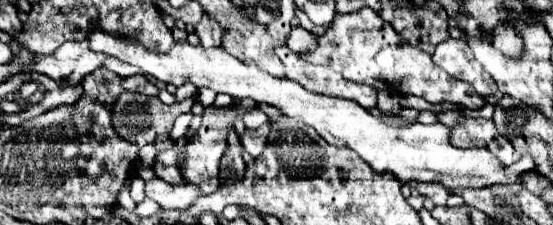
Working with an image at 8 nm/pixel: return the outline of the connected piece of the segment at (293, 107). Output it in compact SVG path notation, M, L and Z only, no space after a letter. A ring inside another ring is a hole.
M94 28L88 34L90 50L104 52L114 56L122 62L138 66L142 72L150 74L152 78L164 84L193 84L198 90L212 88L214 92L230 94L232 98L252 98L258 104L270 104L282 110L290 118L300 118L308 126L312 126L328 144L332 146L348 146L352 148L362 160L366 160L376 172L390 172L398 178L404 186L410 182L440 182L448 192L464 190L464 188L484 188L494 184L524 184L528 187L526 173L535 169L535 163L530 155L523 156L518 162L510 166L502 166L498 158L494 158L488 150L474 148L464 150L450 144L450 128L442 122L436 124L414 124L408 128L394 128L386 126L382 120L366 112L360 104L342 98L330 98L316 92L302 88L294 80L274 78L268 72L262 72L258 66L242 64L234 60L234 56L226 54L224 48L200 48L188 42L178 42L168 54L150 52L144 46L130 44L126 40L118 40L100 28Z

